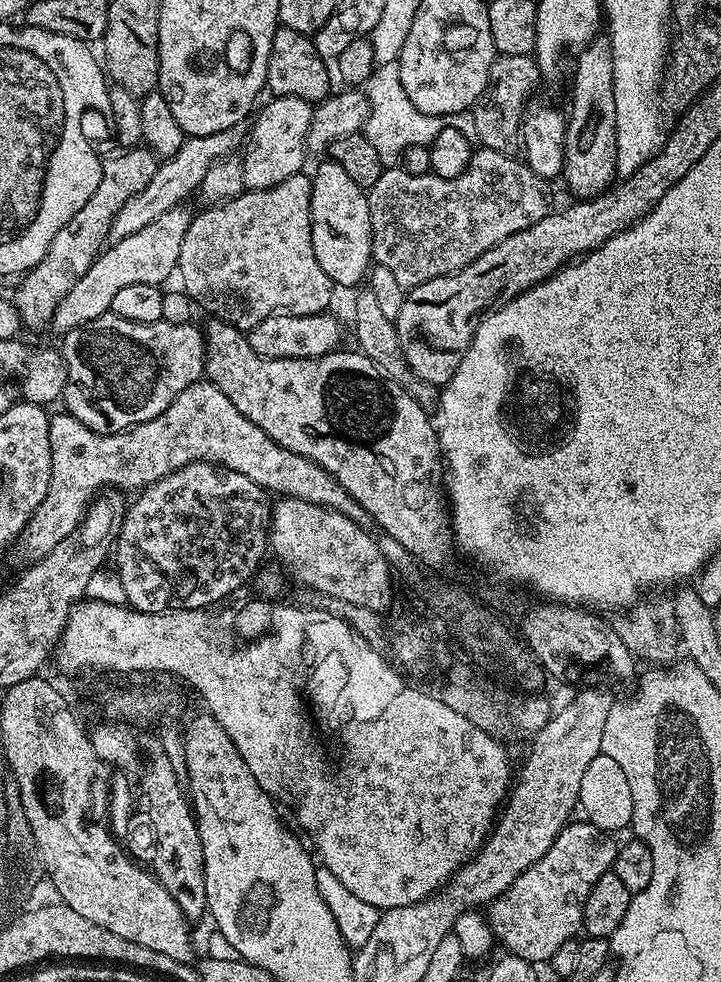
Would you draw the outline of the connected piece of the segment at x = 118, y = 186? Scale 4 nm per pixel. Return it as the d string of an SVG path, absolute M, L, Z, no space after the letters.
M143 146L130 148L112 156L102 164L98 190L90 194L86 206L54 234L51 246L39 262L23 277L24 280L16 288L14 303L20 315L21 325L27 328L48 328L52 322L52 315L58 310L62 298L70 294L70 290L90 270L96 257L103 253L109 243L108 235L112 229L114 218L130 197L138 194L154 178L158 167L158 157Z

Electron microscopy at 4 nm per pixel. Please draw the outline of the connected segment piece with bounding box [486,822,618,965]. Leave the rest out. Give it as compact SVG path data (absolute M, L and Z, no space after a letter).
M569 822L554 838L546 854L543 854L532 868L526 869L524 873L510 887L505 890L502 896L493 900L486 908L486 919L492 927L493 937L504 943L505 953L517 956L523 960L529 960L531 964L539 965L540 960L551 961L554 950L562 946L562 942L573 939L582 928L583 904L586 902L590 890L598 882L602 875L606 874L613 867L618 849L617 842L612 840L609 833L598 830L587 822Z

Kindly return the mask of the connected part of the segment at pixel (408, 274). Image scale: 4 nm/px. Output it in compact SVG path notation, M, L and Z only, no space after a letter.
M489 148L477 149L471 158L469 166L464 173L458 178L438 178L434 175L419 176L418 174L410 174L405 172L403 167L388 166L385 167L384 173L378 178L378 182L374 182L374 186L367 189L368 205L370 206L370 226L372 227L372 259L376 264L386 266L386 270L394 273L394 278L405 288L417 288L422 286L422 282L430 282L434 278L442 278L454 274L458 270L462 270L466 266L470 266L470 262L474 262L474 258L478 258L482 254L486 254L486 250L490 250L494 246L498 246L498 242L502 242L506 238L510 238L510 234L526 230L530 226L534 226L534 222L538 222L542 217L547 216L550 211L548 205L548 196L544 193L541 177L535 176L528 168L527 163L521 159L505 152L492 151Z

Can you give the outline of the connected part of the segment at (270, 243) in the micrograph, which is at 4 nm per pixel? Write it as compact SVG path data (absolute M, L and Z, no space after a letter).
M297 174L286 178L286 182L278 182L278 186L258 190L257 192L245 190L241 196L235 196L232 200L215 206L205 207L205 212L196 212L193 215L190 226L186 230L186 238L182 238L182 250L180 251L180 263L178 265L178 277L182 283L183 291L187 292L193 305L205 308L209 317L229 323L230 326L241 330L251 330L262 324L268 316L287 313L290 316L318 315L327 313L332 307L332 291L334 285L331 278L318 266L318 258L314 258L314 242L312 241L312 176Z

